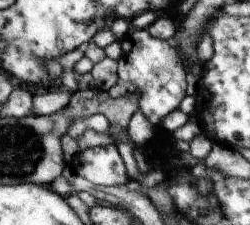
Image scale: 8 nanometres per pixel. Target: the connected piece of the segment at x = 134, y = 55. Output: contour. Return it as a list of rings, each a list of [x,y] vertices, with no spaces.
[[[132,28],[120,47],[122,57],[117,61],[118,80],[121,83],[133,82],[140,96],[138,109],[152,125],[160,127],[163,118],[177,110],[187,95],[187,67],[175,46],[169,45],[168,40],[151,36],[147,28]]]

